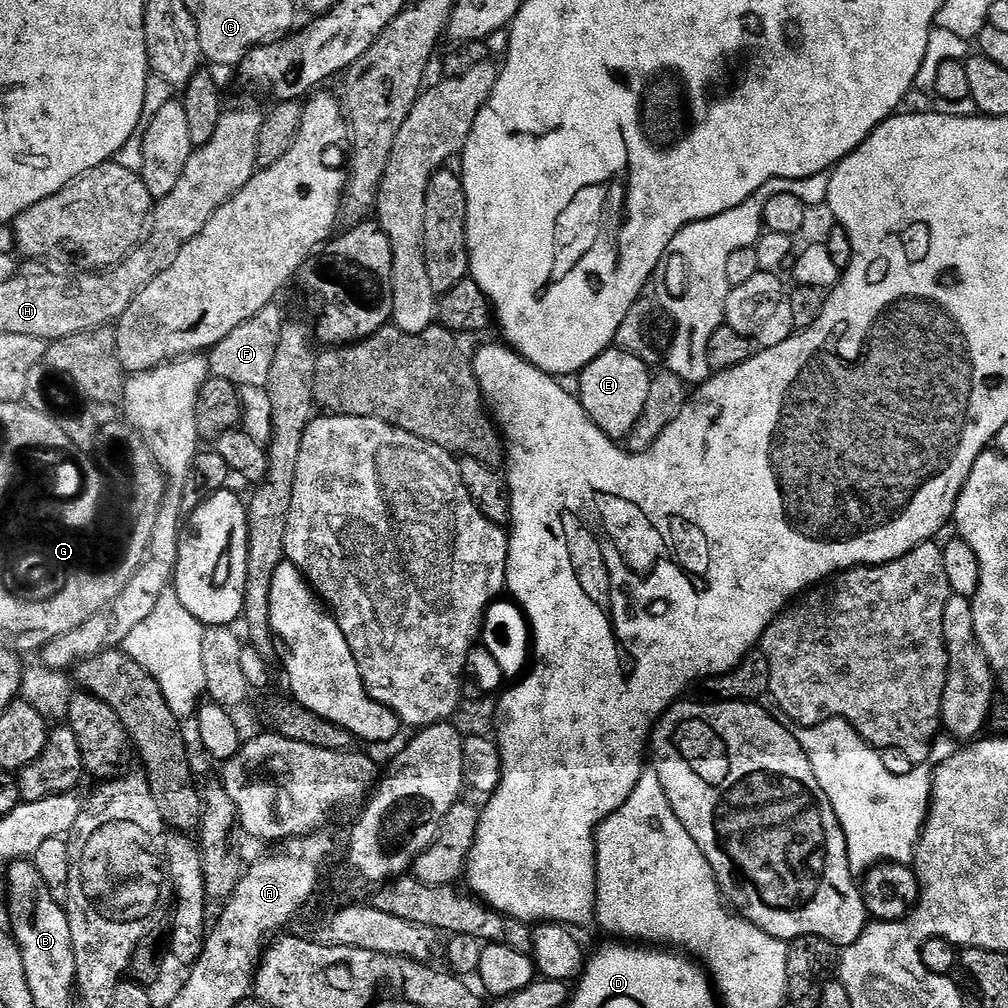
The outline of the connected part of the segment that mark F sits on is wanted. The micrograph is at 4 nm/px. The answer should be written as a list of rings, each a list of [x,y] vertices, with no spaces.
[[[277,303],[268,304],[250,318],[246,323],[231,331],[230,334],[213,347],[208,354],[209,373],[218,380],[228,381],[236,387],[267,387],[271,363],[277,353],[278,338],[281,337],[282,326],[286,322]]]

